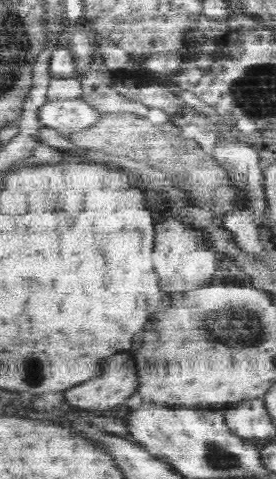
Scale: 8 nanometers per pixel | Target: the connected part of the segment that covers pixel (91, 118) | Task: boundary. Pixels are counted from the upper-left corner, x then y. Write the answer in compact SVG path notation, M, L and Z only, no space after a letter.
M82 98L47 102L39 110L39 119L45 127L59 130L65 135L91 127L107 114L98 107L85 103Z

